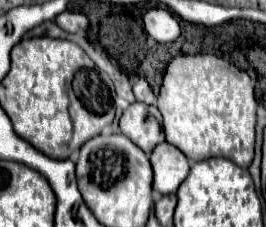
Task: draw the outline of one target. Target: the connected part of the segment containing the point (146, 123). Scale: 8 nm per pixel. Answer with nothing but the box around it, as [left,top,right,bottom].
[119,102,165,156]

